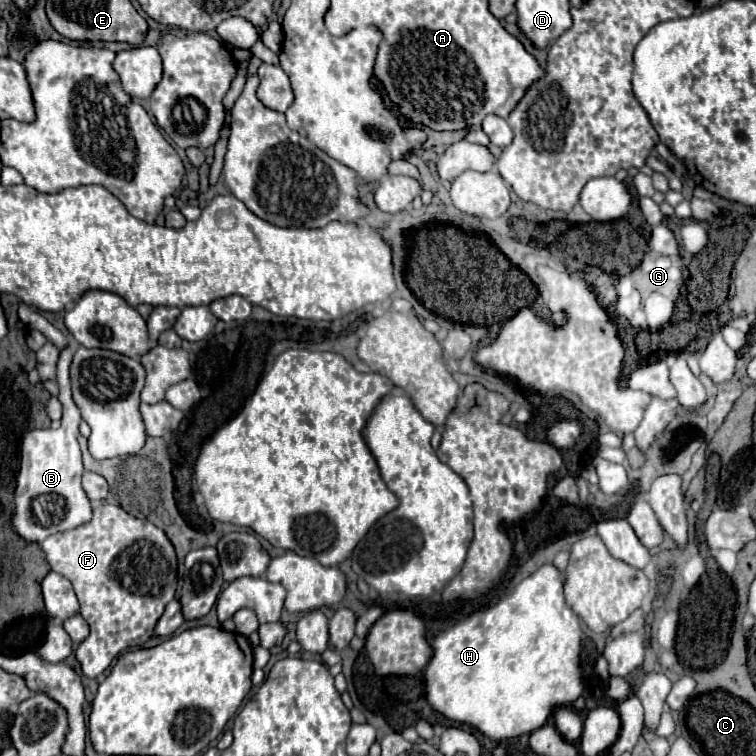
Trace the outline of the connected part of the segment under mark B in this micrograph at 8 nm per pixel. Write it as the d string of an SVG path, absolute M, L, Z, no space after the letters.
M73 345L61 351L57 363L59 401L63 403L63 419L59 429L33 429L22 439L20 469L17 485L13 491L15 511L11 517L11 529L27 543L41 543L57 531L69 531L85 525L91 519L91 505L81 487L83 463L77 443L81 413L71 397L69 365L73 359Z

